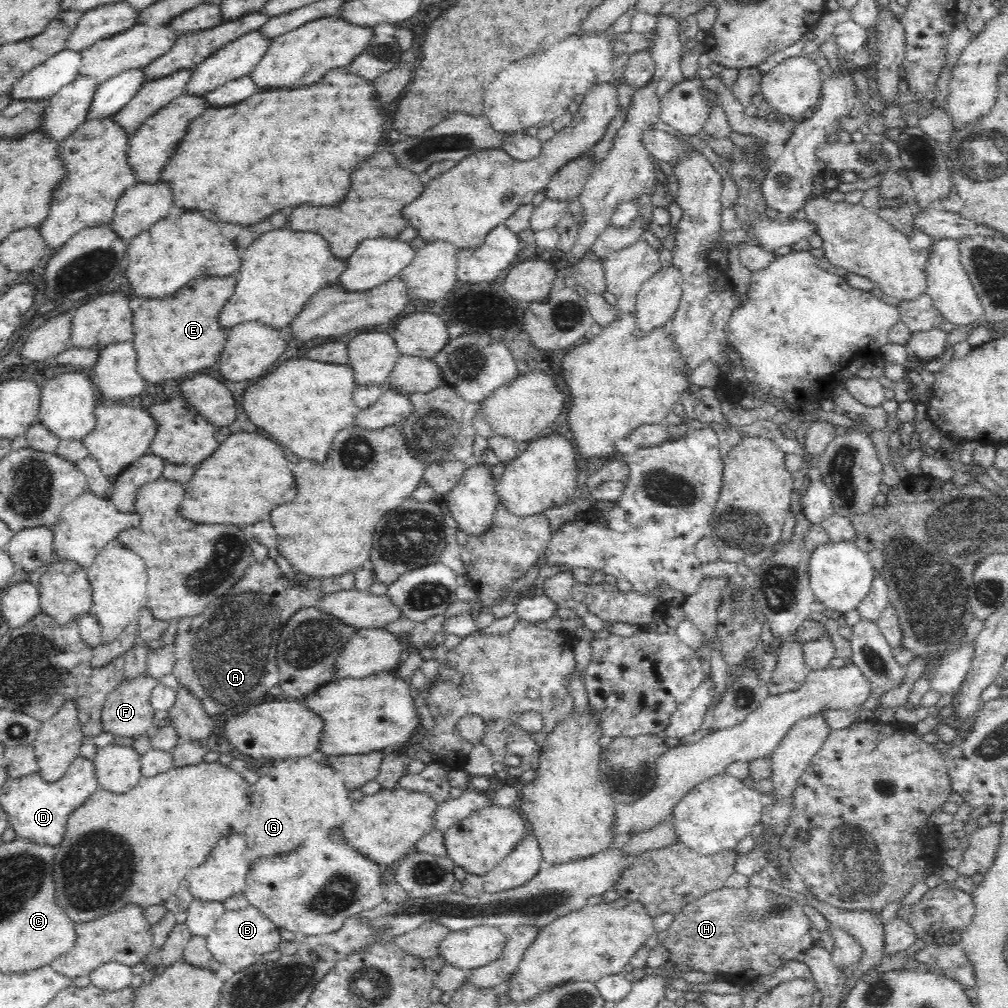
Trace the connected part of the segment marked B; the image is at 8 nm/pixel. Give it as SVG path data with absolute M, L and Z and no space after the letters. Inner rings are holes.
M251 904L240 910L224 912L214 930L207 936L207 949L213 954L214 960L238 972L261 962L265 954L278 950L282 941L282 934L274 921L266 917L266 913L257 906Z

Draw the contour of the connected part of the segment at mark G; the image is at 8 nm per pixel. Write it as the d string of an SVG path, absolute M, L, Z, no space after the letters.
M289 757L286 760L273 760L268 774L254 786L254 802L252 802L252 818L246 828L248 846L245 852L245 863L252 868L260 858L282 858L294 853L306 844L308 834L314 829L330 830L341 828L353 814L351 792L344 787L343 776L334 772L323 762L317 762L313 757Z

